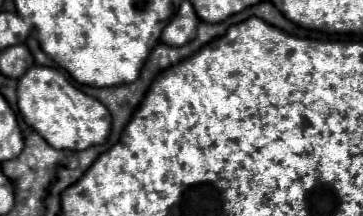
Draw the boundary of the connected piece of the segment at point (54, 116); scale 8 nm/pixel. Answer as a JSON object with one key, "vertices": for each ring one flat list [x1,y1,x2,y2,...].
{"vertices":[[32,66,18,80,18,110,28,126,58,150,86,150,104,144,110,134,112,116,96,98,80,92,60,70]]}

